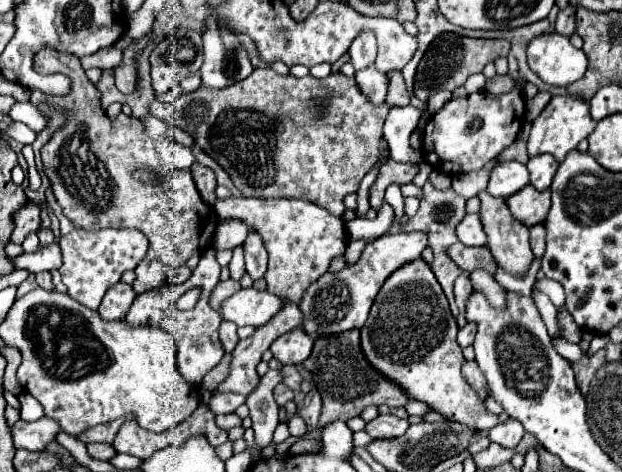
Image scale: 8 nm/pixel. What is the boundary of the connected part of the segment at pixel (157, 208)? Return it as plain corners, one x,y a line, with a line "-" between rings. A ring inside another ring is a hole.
41,49
35,55
33,69
37,73
49,75
49,73
65,73
73,81
73,91
69,97
63,99
53,99
59,101
57,107
65,113
65,123
61,125
59,131
53,133
49,143
41,149
41,159
43,159
43,173
51,181
51,189
57,197
57,203
63,207
63,213
67,219
71,219
77,227
81,229
105,229
105,227
137,227
143,231
149,239
149,255
146,255
135,269
136,279
133,281
133,289
137,293
155,289
165,285
165,279
181,265
187,263
189,257
201,255
217,229
217,215
213,207
209,207
203,201
203,215
195,211
195,203
191,199
179,199
181,195
175,193
175,187
169,185
171,179
163,179
159,185
143,185
137,179
131,177
131,171
137,167
147,167
159,175
163,175
163,169
157,167
157,153
153,147
153,141
143,135
143,125
135,117
127,117
119,113
115,119
111,119
103,107
101,107
101,91
87,79
79,59
63,53
55,53
51,49

